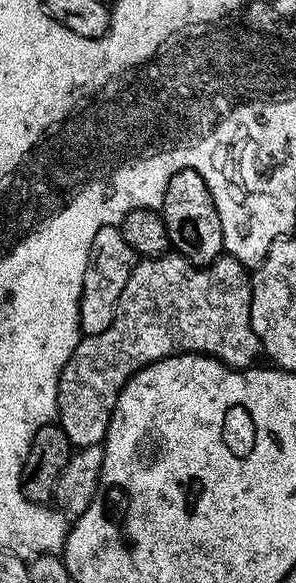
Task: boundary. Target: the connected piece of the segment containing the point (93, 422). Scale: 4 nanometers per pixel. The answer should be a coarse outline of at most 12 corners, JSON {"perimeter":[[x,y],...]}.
{"perimeter":[[140,259],[59,375],[57,423],[102,445],[131,375],[194,352],[252,367],[251,277]]}

